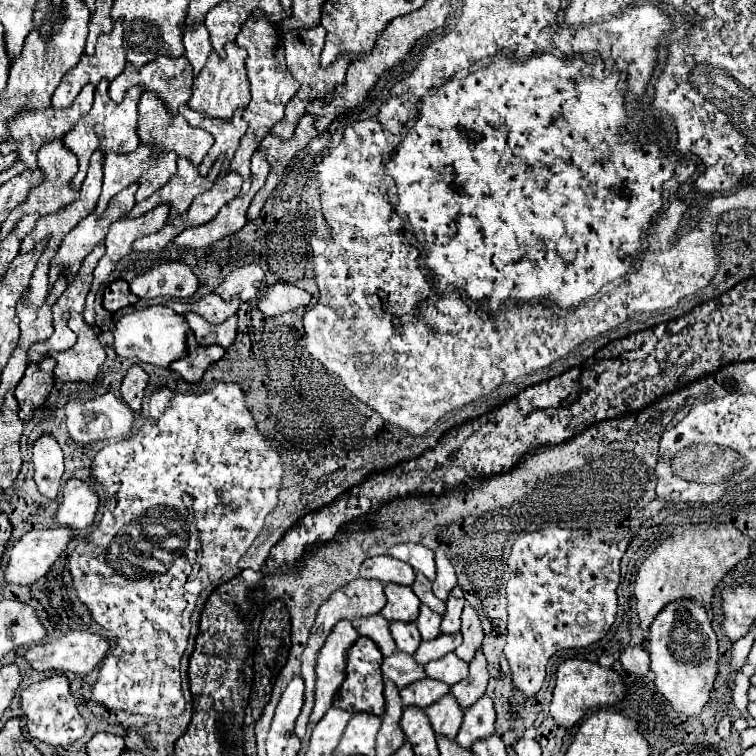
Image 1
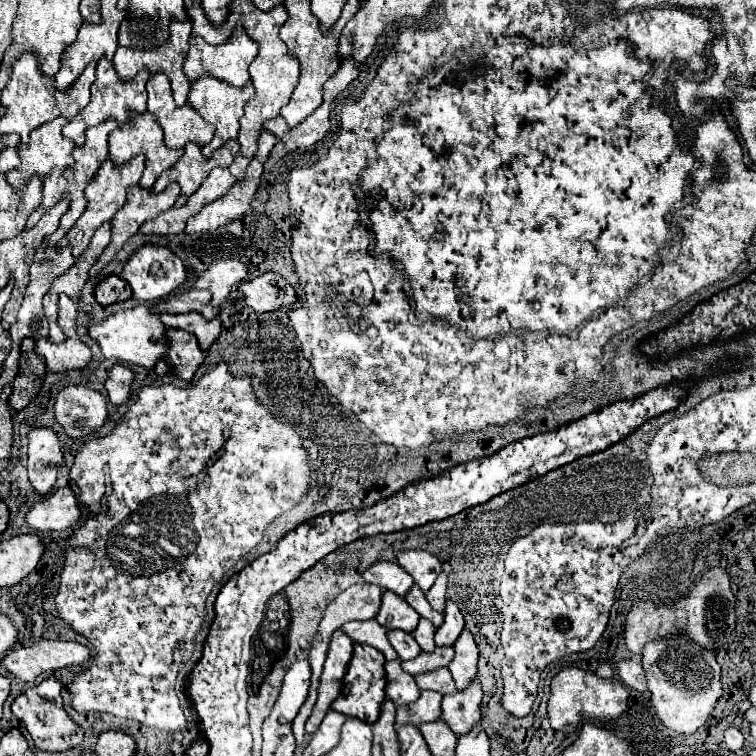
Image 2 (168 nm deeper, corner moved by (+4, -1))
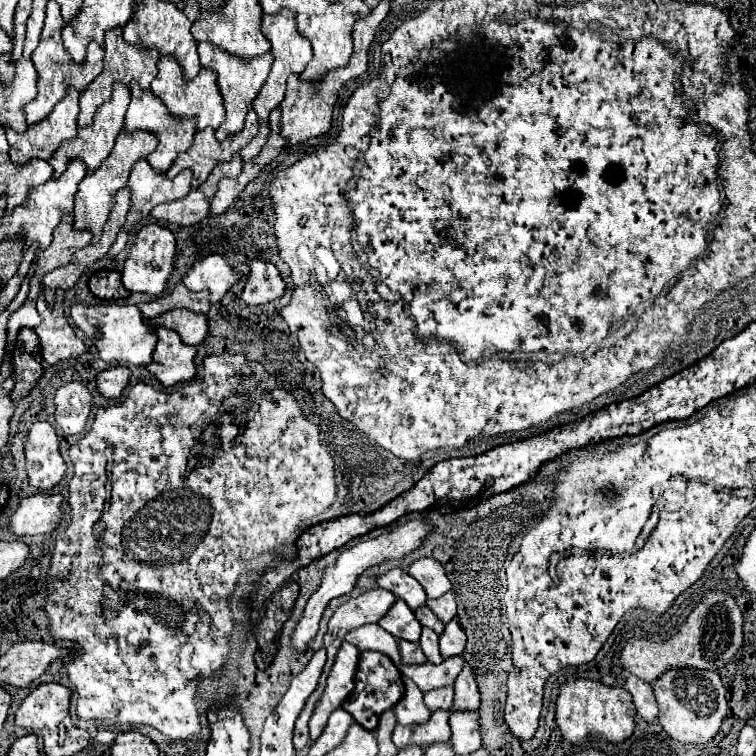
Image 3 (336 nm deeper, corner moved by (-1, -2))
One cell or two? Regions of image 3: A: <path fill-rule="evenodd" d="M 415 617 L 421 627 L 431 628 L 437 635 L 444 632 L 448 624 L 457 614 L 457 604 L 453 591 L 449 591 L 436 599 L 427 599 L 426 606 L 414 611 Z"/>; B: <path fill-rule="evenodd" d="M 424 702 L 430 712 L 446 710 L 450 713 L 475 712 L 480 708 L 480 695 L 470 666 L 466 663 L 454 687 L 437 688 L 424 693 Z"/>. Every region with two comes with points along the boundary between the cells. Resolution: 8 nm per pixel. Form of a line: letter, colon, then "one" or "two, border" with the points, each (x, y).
A: two, border (426, 604), (434, 614), (444, 624)
B: two, border (454, 687), (452, 704), (448, 710)

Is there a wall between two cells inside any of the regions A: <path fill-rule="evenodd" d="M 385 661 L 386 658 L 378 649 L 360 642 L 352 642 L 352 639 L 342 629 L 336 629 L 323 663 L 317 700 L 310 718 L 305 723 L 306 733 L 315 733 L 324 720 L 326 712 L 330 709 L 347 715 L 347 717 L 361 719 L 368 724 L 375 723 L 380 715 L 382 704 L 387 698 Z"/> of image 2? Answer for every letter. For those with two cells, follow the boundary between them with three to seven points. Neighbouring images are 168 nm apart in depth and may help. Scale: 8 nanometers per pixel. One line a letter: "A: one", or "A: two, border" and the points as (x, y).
A: two, border (353, 642), (352, 653), (346, 665), (342, 685), (337, 697), (330, 705), (331, 708)

